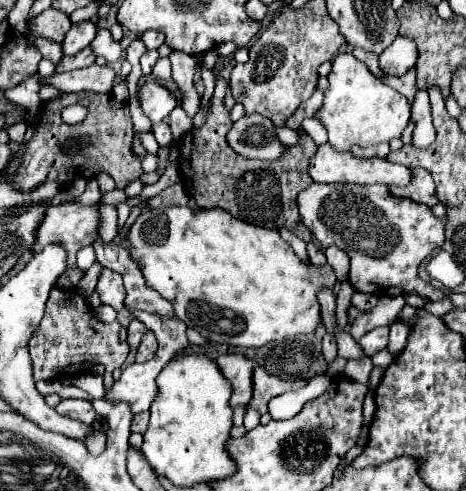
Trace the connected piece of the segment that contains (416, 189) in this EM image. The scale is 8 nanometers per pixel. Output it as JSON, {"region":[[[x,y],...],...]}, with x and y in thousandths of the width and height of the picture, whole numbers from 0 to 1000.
{"region":[[[903,342],[886,346],[886,375],[878,375],[878,383],[839,383],[839,395],[852,403],[891,407],[891,411],[912,415],[921,424],[929,424],[942,411],[938,395],[933,395],[929,363],[921,358],[921,350],[912,350]]]}

